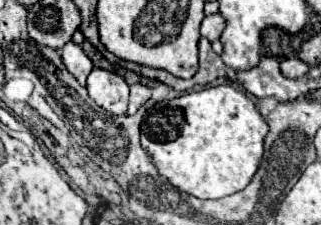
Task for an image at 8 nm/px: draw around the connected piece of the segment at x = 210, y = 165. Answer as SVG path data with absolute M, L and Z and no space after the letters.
M219 85L155 103L141 123L141 145L171 185L199 199L221 199L243 191L253 179L267 129L249 95L231 85Z

